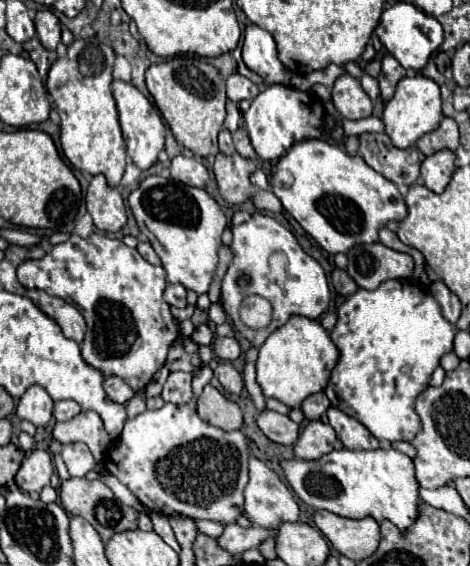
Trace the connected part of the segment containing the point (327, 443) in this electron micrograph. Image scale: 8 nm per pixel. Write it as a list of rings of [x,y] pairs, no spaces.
[[[313,420],[303,428],[299,440],[295,442],[295,458],[317,460],[333,450],[335,440],[337,440],[335,430],[329,424]]]

